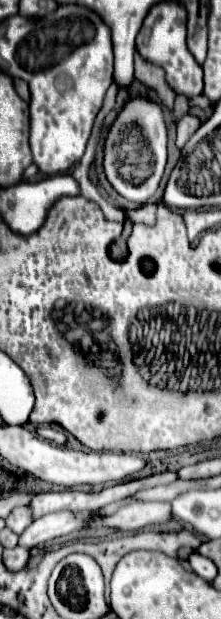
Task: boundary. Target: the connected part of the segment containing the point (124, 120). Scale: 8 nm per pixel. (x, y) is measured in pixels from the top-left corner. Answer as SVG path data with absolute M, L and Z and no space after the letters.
M131 99L119 113L105 141L103 165L109 183L125 199L141 205L157 191L165 163L167 163L167 127L163 121L163 109L147 99Z

